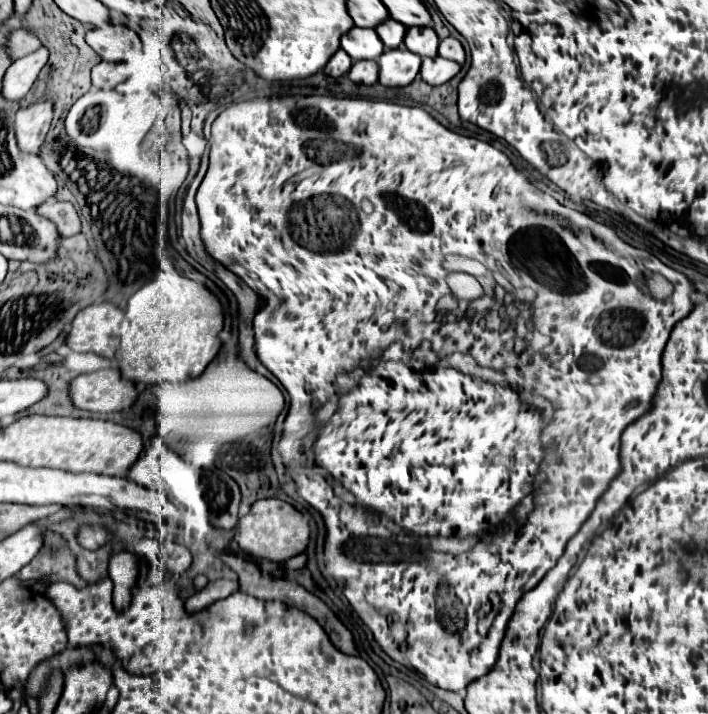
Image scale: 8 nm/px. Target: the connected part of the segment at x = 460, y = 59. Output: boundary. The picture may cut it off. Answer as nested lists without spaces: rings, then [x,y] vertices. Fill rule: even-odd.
[[[446,37],[444,41],[440,41],[438,55],[444,57],[444,59],[450,59],[450,61],[456,61],[456,63],[460,63],[460,65],[464,65],[464,61],[466,61],[464,47],[462,47],[460,41],[456,41],[454,37]]]

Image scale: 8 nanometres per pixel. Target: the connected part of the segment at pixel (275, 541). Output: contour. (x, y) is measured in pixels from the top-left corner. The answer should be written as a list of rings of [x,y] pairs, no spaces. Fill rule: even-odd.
[[[260,499],[250,507],[250,511],[244,517],[240,517],[236,525],[236,535],[232,539],[240,547],[240,551],[244,551],[248,557],[256,561],[282,563],[302,553],[308,545],[308,537],[308,525],[292,505],[280,499]]]

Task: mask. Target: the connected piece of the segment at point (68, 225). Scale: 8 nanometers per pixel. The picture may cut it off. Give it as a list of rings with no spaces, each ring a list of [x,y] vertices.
[[[52,201],[52,205],[42,203],[38,205],[36,213],[40,217],[48,217],[50,221],[54,221],[60,237],[72,237],[80,231],[80,219],[72,203],[64,203],[64,201]]]

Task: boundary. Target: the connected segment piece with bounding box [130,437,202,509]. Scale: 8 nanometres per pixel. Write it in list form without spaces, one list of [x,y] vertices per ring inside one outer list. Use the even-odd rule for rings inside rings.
[[[154,437],[144,455],[134,463],[134,467],[130,467],[130,479],[146,489],[168,493],[170,501],[186,509],[192,507],[192,501],[198,501],[198,493],[202,491],[202,473],[192,471],[192,467],[172,449],[168,449],[160,437]]]

